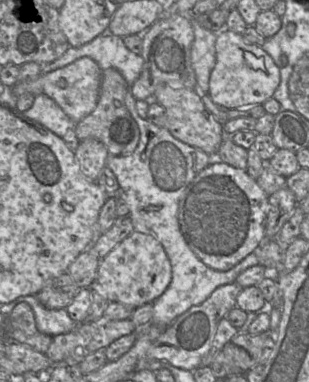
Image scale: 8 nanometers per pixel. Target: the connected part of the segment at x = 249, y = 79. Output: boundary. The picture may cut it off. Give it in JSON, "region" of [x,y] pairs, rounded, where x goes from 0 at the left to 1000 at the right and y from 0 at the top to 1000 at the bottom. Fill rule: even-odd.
{"region":[[[722,76],[702,86],[699,168],[680,196],[673,249],[718,283],[806,283],[851,275],[906,220],[906,183],[848,123],[803,113],[783,89]]]}

